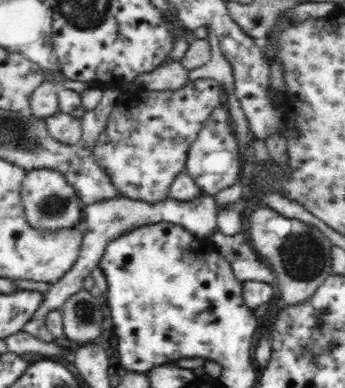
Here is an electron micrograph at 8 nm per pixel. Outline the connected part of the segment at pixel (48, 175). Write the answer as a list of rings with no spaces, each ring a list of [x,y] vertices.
[[[39,168],[27,171],[21,184],[21,206],[24,207],[28,224],[36,230],[58,231],[83,226],[84,204],[59,169]]]

